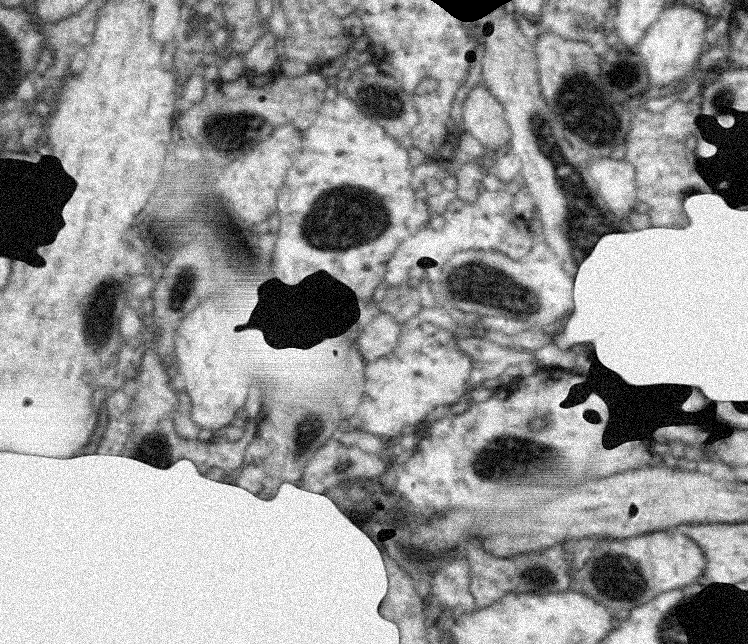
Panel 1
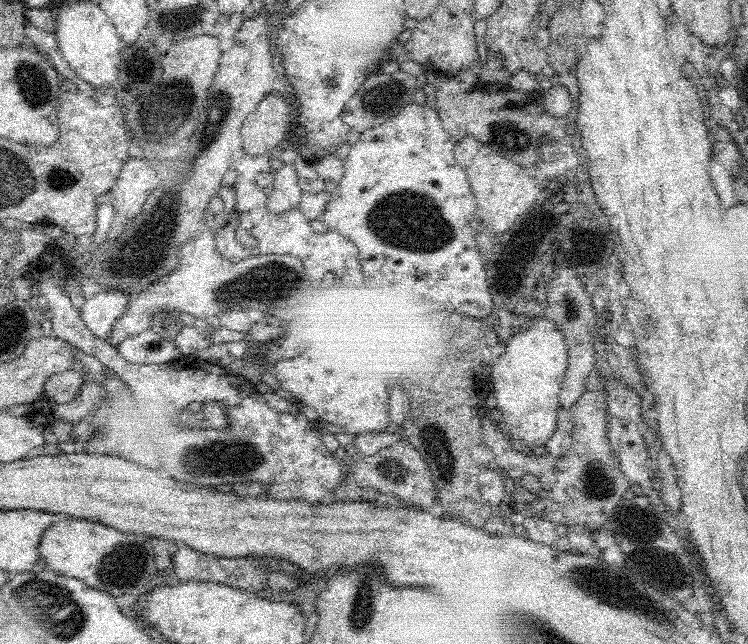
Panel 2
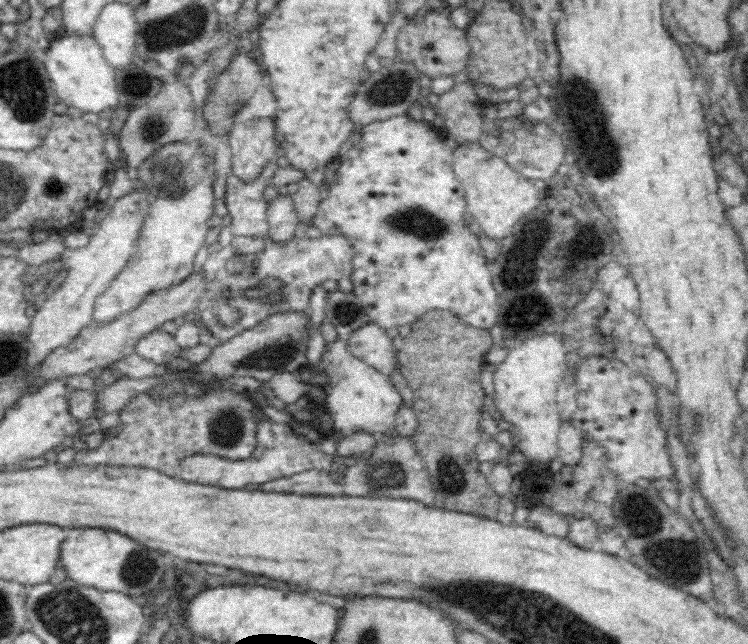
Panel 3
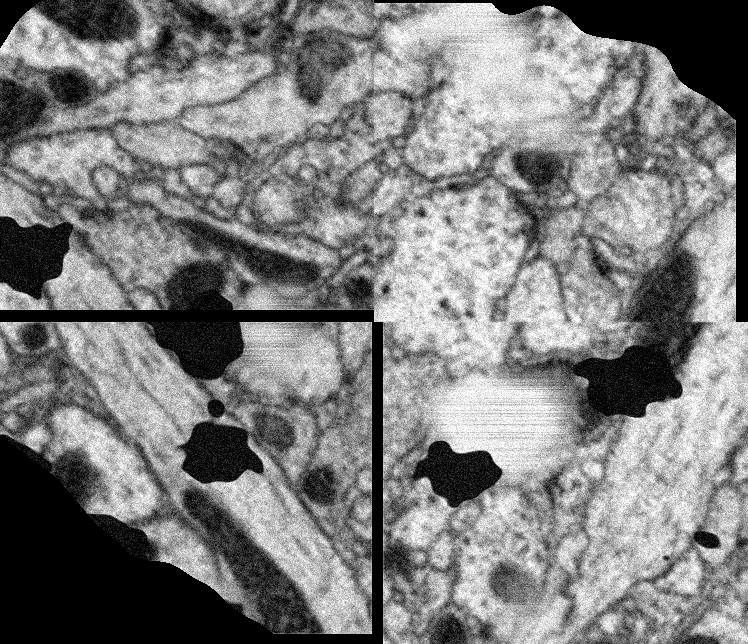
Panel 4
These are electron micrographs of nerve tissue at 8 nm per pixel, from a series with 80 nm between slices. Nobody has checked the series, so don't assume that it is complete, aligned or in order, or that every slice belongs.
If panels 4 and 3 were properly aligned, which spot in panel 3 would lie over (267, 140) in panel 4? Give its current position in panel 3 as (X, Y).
(181, 268)

